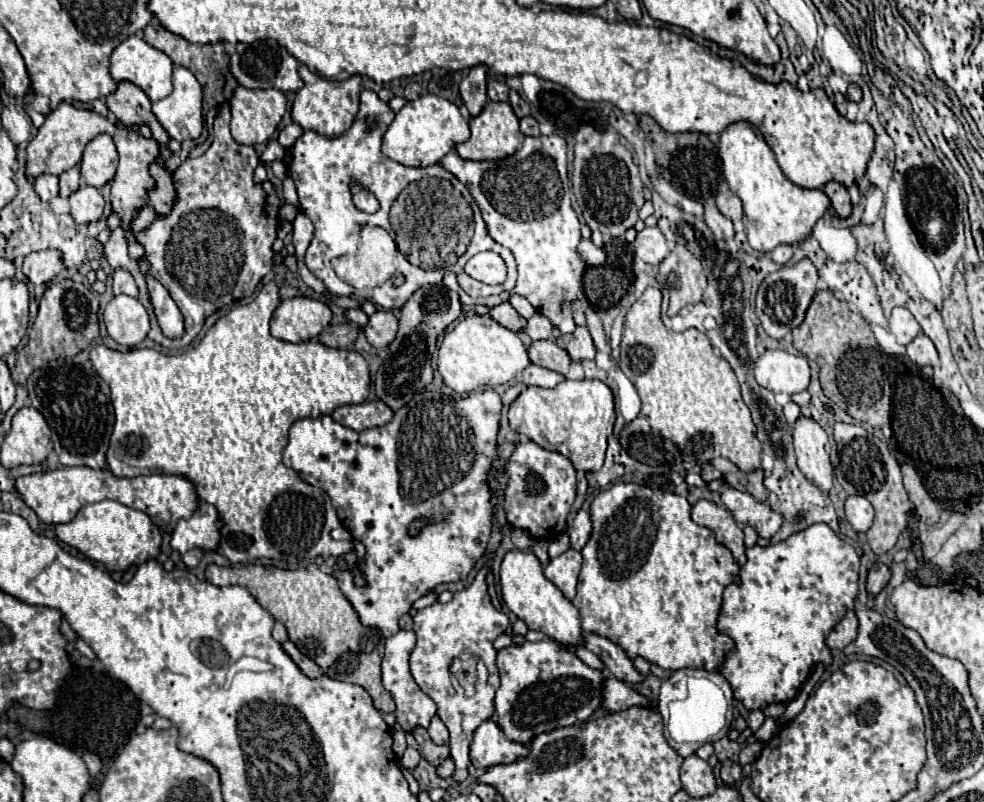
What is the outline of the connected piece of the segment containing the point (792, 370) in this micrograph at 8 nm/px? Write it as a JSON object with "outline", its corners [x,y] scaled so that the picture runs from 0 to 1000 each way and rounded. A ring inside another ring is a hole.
{"outline":[[[782,435],[767,450],[767,473],[773,483],[784,485],[786,490],[806,493],[822,483],[824,460],[816,443]]]}

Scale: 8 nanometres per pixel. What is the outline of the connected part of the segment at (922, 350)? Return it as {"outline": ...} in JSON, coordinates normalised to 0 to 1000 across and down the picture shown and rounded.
{"outline":[[[932,418],[924,430],[922,430],[922,443],[928,453],[932,453],[934,458],[938,455],[952,455],[954,453],[954,443],[952,435],[948,430],[948,425],[942,418]]]}

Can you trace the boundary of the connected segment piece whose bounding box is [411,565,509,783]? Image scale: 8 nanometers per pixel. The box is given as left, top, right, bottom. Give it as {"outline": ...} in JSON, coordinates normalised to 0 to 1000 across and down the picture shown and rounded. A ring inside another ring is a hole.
{"outline":[[[495,704],[485,714],[481,729],[462,739],[456,752],[440,752],[438,757],[426,759],[424,767],[420,769],[424,804],[418,814],[418,839],[420,839],[420,847],[424,849],[424,854],[430,859],[430,864],[434,864],[444,877],[444,892],[448,894],[448,899],[454,904],[454,909],[458,914],[456,931],[458,931],[458,946],[462,949],[460,971],[464,976],[475,971],[477,929],[481,924],[483,909],[491,899],[499,897],[499,892],[501,892],[501,869],[507,857],[507,842],[505,842],[505,829],[503,829],[505,812],[501,809],[501,799],[507,792],[511,792],[517,782],[515,767],[509,762],[503,762],[503,757],[499,754],[493,719],[495,719]],[[471,812],[477,812],[477,814],[485,817],[487,822],[491,822],[497,834],[495,857],[479,869],[466,867],[458,854],[456,829]]]}

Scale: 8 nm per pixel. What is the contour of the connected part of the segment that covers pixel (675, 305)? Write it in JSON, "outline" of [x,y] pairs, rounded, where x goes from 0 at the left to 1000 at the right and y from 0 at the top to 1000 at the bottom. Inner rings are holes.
{"outline":[[[686,305],[686,310],[672,325],[670,340],[680,340],[680,395],[688,393],[692,383],[712,375],[714,363],[718,358],[718,345],[708,320],[696,305]]]}

